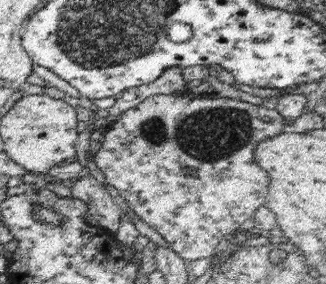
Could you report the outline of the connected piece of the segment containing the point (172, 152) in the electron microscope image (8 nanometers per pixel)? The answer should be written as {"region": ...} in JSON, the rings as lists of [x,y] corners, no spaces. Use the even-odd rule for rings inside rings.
{"region":[[[202,89],[183,92],[178,97],[172,94],[152,95],[142,101],[142,103],[138,103],[136,107],[121,113],[112,123],[114,124],[112,131],[103,135],[102,145],[96,149],[95,160],[98,169],[104,174],[107,183],[115,187],[116,191],[124,197],[124,201],[128,204],[129,209],[134,211],[148,227],[159,233],[166,240],[168,248],[172,249],[172,252],[175,252],[187,263],[203,258],[212,259],[220,241],[231,238],[238,229],[247,226],[247,220],[249,224],[256,210],[267,203],[267,187],[269,186],[270,178],[265,169],[258,169],[259,165],[255,161],[254,149],[261,141],[286,131],[290,125],[275,109],[268,109],[263,106],[217,95],[208,96]],[[184,167],[194,169],[194,173],[192,175],[184,175]]]}

